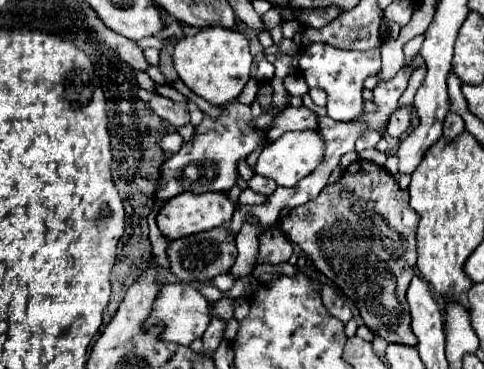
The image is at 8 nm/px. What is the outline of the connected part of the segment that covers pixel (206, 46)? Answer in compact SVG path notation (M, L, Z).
M210 26L202 28L194 36L186 36L178 42L174 50L174 68L178 70L180 80L198 96L208 100L214 106L224 106L238 98L244 84L250 78L252 54L248 38L242 32Z

